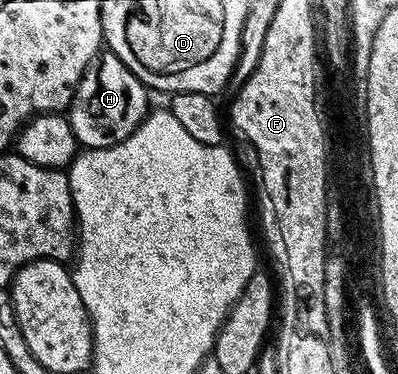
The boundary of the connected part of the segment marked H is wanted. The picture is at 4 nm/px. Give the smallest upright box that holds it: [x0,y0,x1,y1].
[69,51,148,149]

